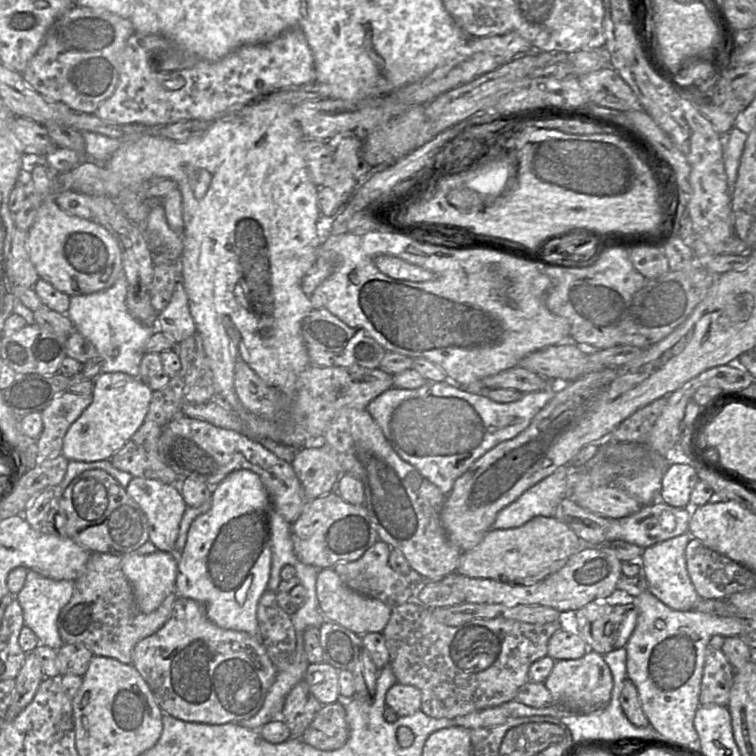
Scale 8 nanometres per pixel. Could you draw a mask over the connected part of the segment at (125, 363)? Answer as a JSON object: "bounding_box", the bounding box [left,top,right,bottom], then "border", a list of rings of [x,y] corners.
{"bounding_box":[65,273,154,378],"border":[[[122,273],[109,288],[87,295],[70,296],[68,311],[65,313],[72,321],[75,330],[88,339],[103,360],[101,373],[122,372],[139,378],[140,364],[145,346],[154,328],[138,322],[126,306],[127,280]]]}

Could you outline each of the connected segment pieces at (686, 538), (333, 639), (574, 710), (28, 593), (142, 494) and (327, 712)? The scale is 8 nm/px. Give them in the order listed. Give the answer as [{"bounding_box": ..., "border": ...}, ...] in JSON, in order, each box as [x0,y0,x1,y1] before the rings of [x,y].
[{"bounding_box":[640,530,700,611],"border":[[[689,530],[679,536],[659,542],[643,550],[640,558],[642,574],[648,584],[648,591],[673,610],[690,611],[700,599],[690,579],[686,564],[686,547],[694,537]]]},{"bounding_box":[318,621,379,699],"border":[[[331,621],[318,630],[324,662],[352,674],[353,698],[370,699],[375,693],[379,670],[364,648],[361,636]]]},{"bounding_box":[544,650,613,715],"border":[[[588,650],[579,659],[556,661],[544,685],[550,692],[554,704],[562,706],[572,714],[589,715],[604,709],[609,703],[613,689],[613,677],[603,656]]]},{"bounding_box":[15,570,75,650],"border":[[[29,570],[22,589],[15,595],[23,615],[23,623],[30,628],[39,640],[39,644],[58,650],[63,645],[57,627],[61,609],[70,601],[75,581],[54,580]]]},{"bounding_box":[126,477,187,552],"border":[[[133,477],[126,487],[127,494],[139,504],[145,512],[149,526],[149,541],[157,550],[172,552],[179,533],[181,519],[187,505],[176,485],[158,480]]]},{"bounding_box":[301,701,350,751],"border":[[[344,701],[322,705],[301,739],[318,750],[332,751],[343,747],[350,734]]]}]

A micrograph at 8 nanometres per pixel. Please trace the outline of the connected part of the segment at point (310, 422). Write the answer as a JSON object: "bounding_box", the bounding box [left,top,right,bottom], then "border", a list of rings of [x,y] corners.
{"bounding_box":[234,359,393,449],"border":[[[239,359],[235,364],[234,387],[244,408],[252,413],[241,412],[240,419],[254,434],[301,449],[321,441],[333,418],[341,409],[366,409],[372,400],[393,387],[393,375],[380,369],[359,366],[321,367],[312,364],[298,376],[293,394],[286,395],[279,389],[266,385],[244,360]]]}

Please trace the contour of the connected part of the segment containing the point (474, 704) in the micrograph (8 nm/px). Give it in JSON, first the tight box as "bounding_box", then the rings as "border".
{"bounding_box":[382,599,561,719],"border":[[[414,599],[393,607],[382,635],[389,652],[389,666],[396,682],[411,685],[421,692],[421,711],[429,717],[455,719],[471,712],[500,706],[515,700],[518,689],[528,682],[532,663],[547,656],[548,641],[561,630],[559,621],[529,624],[498,617],[472,619],[458,626],[438,622],[427,608]]]}

